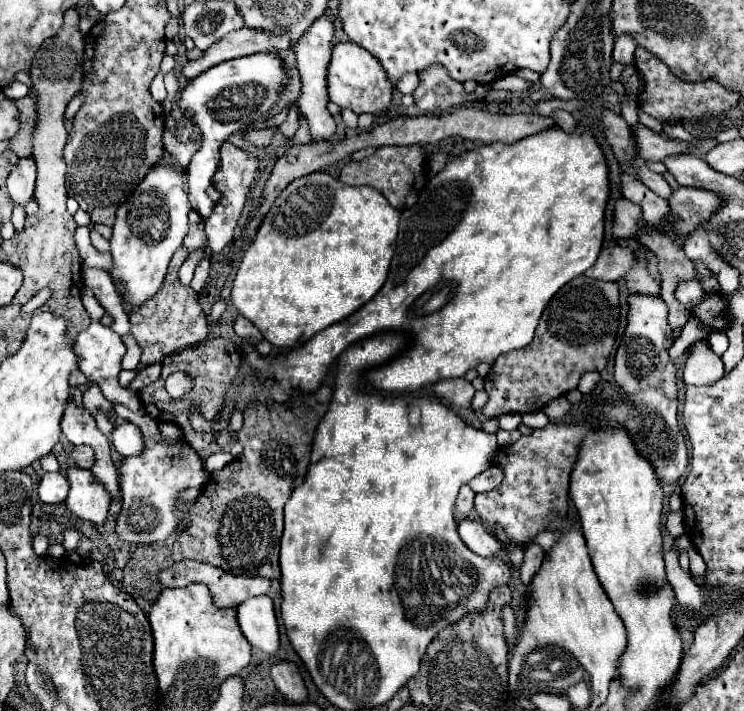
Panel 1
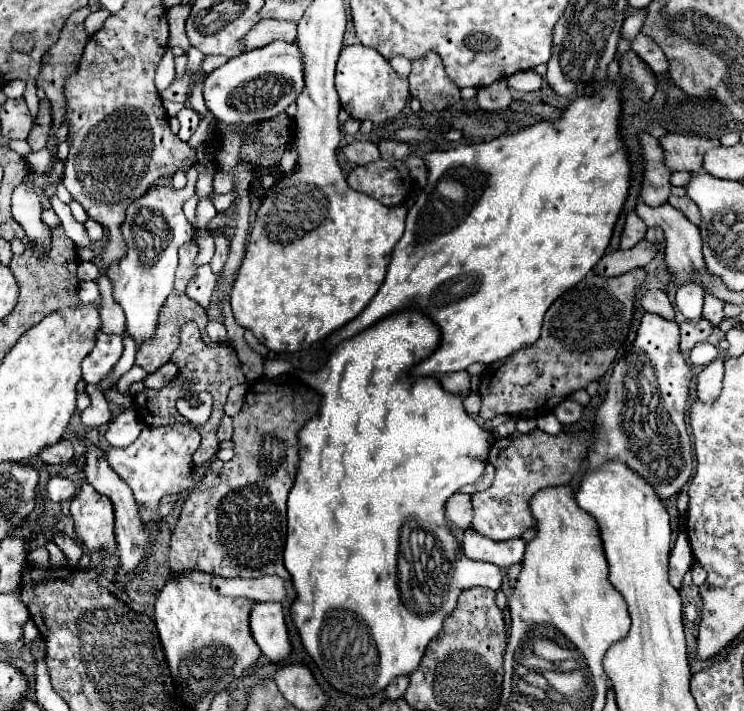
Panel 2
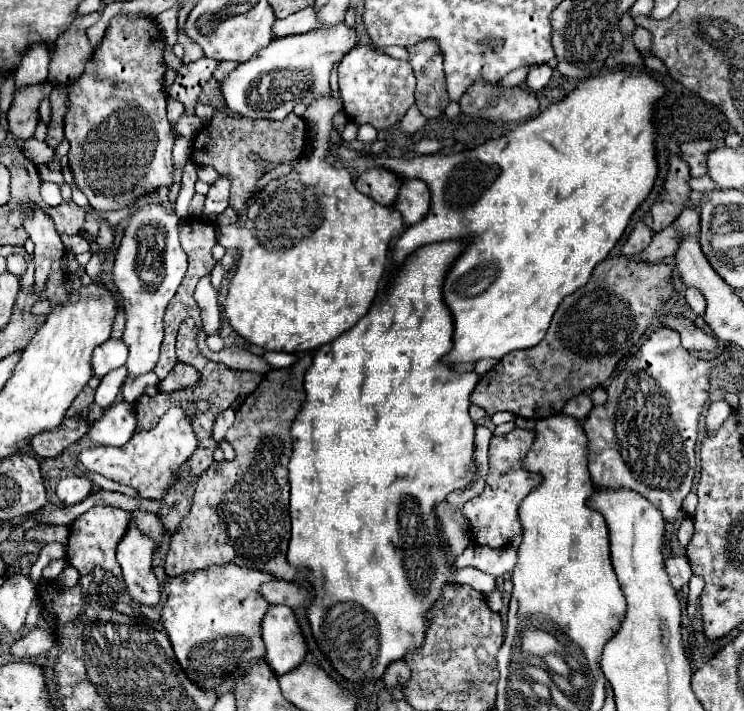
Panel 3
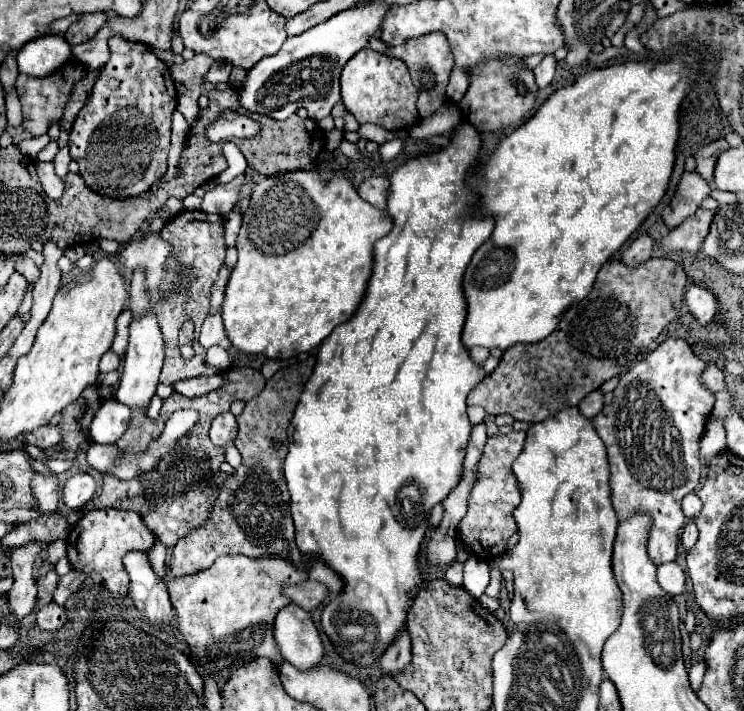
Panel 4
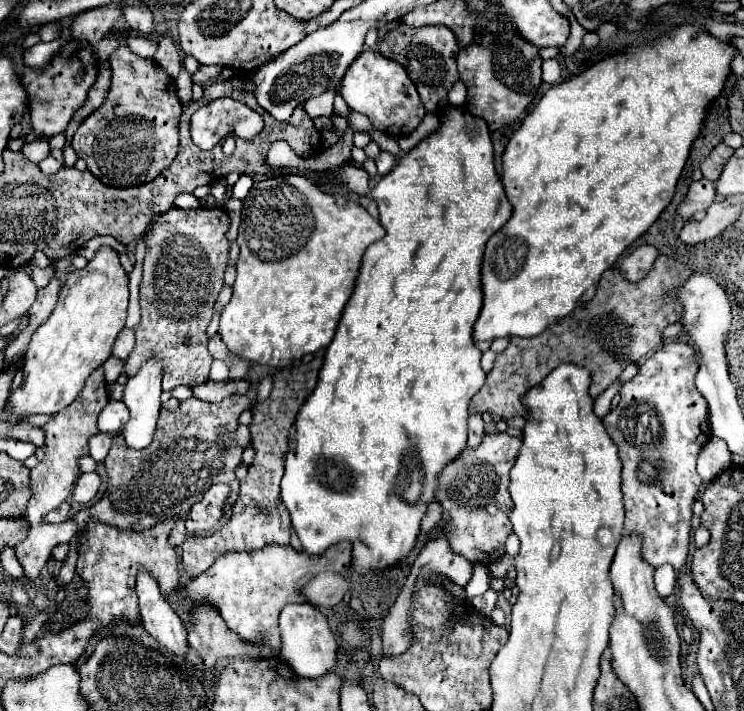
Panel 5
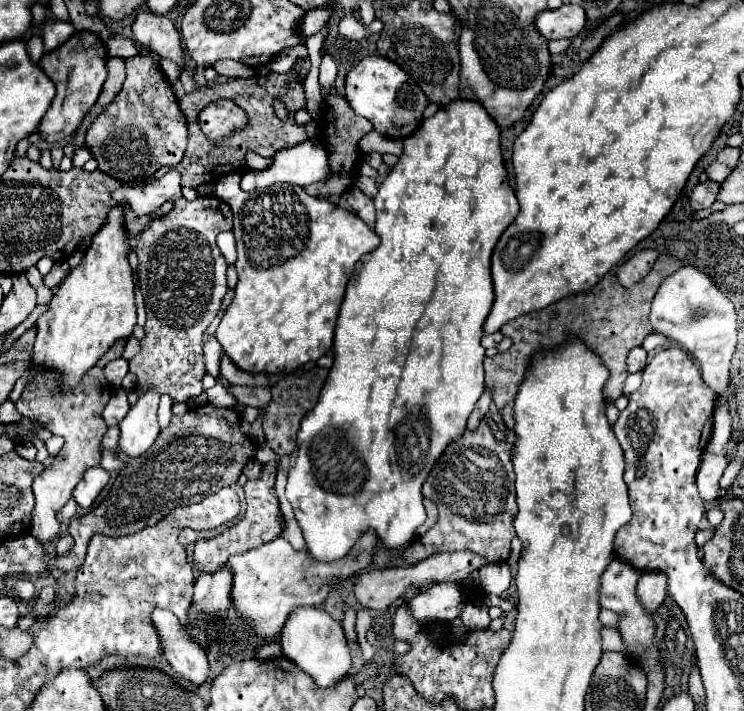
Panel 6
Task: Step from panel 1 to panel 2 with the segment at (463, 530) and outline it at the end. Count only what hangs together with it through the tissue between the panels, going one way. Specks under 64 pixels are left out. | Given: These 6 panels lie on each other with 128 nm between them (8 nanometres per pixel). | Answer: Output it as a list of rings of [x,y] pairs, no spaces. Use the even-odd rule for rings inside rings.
[[[468,528],[468,532],[464,532],[464,538],[462,538],[462,550],[468,558],[484,560],[500,568],[508,568],[512,564],[522,562],[524,548],[526,548],[526,540],[522,538],[496,542],[496,540],[488,540],[486,536],[480,536],[472,528]]]

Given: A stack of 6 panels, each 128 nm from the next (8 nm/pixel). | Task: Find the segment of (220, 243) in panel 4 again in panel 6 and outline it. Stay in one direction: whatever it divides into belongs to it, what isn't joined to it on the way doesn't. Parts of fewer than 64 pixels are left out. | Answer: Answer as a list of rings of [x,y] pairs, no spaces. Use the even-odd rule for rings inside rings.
[[[200,196],[196,198],[194,202],[186,202],[184,198],[180,200],[174,200],[174,208],[170,214],[162,216],[162,218],[156,218],[152,220],[152,224],[140,234],[138,238],[138,244],[136,244],[136,254],[138,254],[138,282],[140,282],[140,290],[144,294],[144,300],[146,300],[146,314],[148,314],[148,320],[144,324],[144,332],[146,332],[146,338],[142,340],[142,350],[136,354],[136,358],[132,358],[128,364],[130,364],[130,372],[136,374],[138,378],[138,384],[136,384],[136,390],[138,394],[142,394],[144,390],[148,388],[158,388],[162,394],[168,394],[174,402],[186,402],[190,396],[196,396],[202,392],[202,378],[206,374],[206,368],[204,368],[204,354],[202,354],[202,336],[204,336],[204,330],[210,326],[210,322],[216,318],[218,310],[220,310],[220,304],[222,304],[222,298],[228,290],[226,286],[226,260],[220,252],[220,248],[216,246],[216,236],[222,232],[222,230],[230,230],[232,228],[232,210],[228,208],[228,204],[224,204],[224,200],[220,198],[210,198],[210,196]]]

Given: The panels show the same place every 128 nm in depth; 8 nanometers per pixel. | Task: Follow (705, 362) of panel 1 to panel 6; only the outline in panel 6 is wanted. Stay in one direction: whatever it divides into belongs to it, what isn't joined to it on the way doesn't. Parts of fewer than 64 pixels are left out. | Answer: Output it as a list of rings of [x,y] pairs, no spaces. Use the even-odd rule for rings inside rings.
[[[704,452],[702,464],[698,468],[698,492],[706,502],[712,502],[718,498],[718,492],[720,492],[718,480],[726,466],[728,466],[728,458],[724,454]]]

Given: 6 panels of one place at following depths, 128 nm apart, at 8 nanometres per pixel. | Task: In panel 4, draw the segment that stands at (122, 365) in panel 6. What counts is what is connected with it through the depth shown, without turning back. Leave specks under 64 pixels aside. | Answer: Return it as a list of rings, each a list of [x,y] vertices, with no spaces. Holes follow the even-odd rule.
[[[108,350],[100,358],[100,372],[112,372],[112,370],[118,370],[118,366],[120,366],[120,356],[114,350]]]

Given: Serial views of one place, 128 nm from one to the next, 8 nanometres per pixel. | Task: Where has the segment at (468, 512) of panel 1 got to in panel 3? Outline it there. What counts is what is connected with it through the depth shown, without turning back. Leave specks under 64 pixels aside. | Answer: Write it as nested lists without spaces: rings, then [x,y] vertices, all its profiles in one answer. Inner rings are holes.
[[[440,502],[436,514],[438,514],[438,520],[442,524],[442,533],[448,550],[454,556],[459,556],[464,551],[464,548],[470,544],[468,540],[472,540],[468,520],[462,514],[462,508],[456,508],[456,506],[448,504],[448,502]]]

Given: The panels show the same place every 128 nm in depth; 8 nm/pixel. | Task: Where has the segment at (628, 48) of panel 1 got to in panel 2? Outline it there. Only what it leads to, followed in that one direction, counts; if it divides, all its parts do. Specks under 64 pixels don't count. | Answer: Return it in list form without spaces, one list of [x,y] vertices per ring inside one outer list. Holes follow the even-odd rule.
[[[636,10],[632,16],[628,16],[626,20],[624,20],[624,26],[622,26],[622,38],[624,40],[628,40],[628,42],[632,42],[636,36],[638,36],[638,32],[640,32],[640,28],[642,28],[642,22],[644,22],[644,12],[642,10]]]

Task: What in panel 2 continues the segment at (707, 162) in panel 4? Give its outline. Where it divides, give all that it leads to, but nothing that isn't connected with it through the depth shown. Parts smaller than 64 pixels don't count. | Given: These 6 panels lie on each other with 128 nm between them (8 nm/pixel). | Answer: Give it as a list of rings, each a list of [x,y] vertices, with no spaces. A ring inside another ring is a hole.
[[[666,134],[658,142],[664,150],[664,164],[670,170],[686,172],[698,172],[702,168],[704,152],[720,144],[716,138],[698,138],[682,134]]]

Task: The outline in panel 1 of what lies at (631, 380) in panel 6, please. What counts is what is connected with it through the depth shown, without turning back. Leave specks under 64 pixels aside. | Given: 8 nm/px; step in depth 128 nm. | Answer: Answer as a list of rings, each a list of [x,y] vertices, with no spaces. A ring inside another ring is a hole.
[[[560,396],[556,400],[552,400],[548,406],[544,406],[544,414],[550,418],[550,420],[562,420],[562,416],[570,410],[570,404],[566,400],[566,396]]]

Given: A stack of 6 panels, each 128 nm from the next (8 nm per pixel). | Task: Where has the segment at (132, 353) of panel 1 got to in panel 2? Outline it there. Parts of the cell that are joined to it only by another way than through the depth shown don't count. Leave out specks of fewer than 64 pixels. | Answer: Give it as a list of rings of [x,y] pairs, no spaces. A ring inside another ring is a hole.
[[[132,366],[120,380],[118,380],[118,388],[120,388],[120,392],[124,392],[124,394],[128,394],[128,386],[132,384],[132,382],[142,382],[144,378],[148,376],[148,372],[144,370],[144,368],[140,368],[140,366]]]

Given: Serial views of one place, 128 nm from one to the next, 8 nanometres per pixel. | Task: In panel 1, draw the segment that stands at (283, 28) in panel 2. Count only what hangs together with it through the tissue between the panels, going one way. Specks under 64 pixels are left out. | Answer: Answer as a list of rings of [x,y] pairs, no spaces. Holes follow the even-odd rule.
[[[242,28],[236,32],[228,32],[228,36],[222,36],[216,44],[212,44],[212,48],[206,48],[198,60],[188,60],[182,68],[182,74],[188,80],[192,80],[220,62],[258,52],[278,52],[284,58],[294,56],[292,52],[288,52],[288,48],[290,48],[288,36],[272,36],[266,30],[260,32],[252,28]]]

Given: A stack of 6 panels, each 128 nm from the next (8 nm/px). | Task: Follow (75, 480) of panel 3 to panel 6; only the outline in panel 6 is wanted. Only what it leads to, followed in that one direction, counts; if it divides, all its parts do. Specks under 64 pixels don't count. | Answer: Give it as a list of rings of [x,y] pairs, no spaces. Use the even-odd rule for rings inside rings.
[[[94,466],[90,470],[86,470],[84,478],[78,482],[78,486],[74,488],[74,500],[80,508],[90,508],[92,502],[96,500],[96,496],[100,494],[100,490],[108,484],[110,480],[110,474],[100,468],[100,466]]]

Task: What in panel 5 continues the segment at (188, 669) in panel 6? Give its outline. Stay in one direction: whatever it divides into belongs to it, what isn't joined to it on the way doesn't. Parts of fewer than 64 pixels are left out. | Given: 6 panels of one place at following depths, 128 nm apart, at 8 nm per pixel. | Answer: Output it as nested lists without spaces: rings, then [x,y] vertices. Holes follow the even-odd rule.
[[[140,568],[136,576],[136,594],[142,626],[150,632],[150,636],[154,636],[164,650],[176,656],[186,656],[186,628],[176,610],[164,600],[158,588],[158,580],[152,578],[144,568]]]

